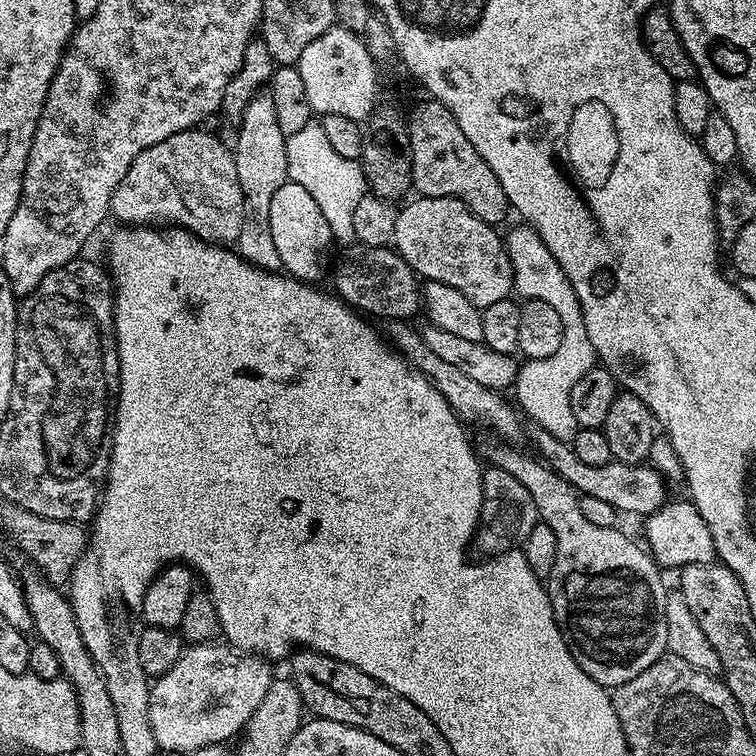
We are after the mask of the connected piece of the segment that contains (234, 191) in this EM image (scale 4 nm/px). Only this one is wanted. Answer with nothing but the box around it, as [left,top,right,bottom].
[110,127,244,242]

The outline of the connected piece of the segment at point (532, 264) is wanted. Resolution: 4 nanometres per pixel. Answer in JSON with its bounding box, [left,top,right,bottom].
[503,227,597,442]

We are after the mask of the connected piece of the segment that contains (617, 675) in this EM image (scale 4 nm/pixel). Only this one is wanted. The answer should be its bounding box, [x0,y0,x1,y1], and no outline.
[487,447,669,690]

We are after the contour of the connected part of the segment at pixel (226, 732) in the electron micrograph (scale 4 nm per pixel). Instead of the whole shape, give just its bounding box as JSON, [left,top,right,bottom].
[148,642,274,754]

